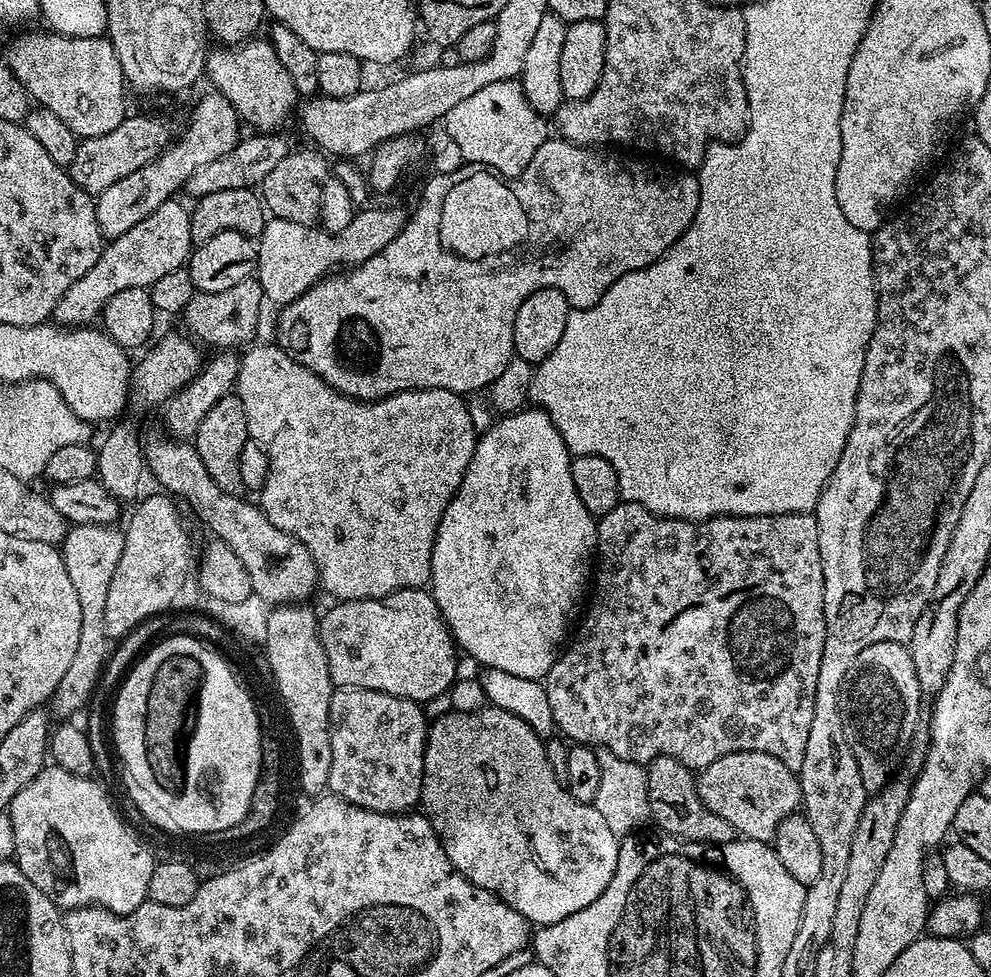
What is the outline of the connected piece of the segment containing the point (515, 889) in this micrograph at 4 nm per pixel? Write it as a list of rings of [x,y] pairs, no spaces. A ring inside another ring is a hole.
[[[485,706],[475,712],[453,710],[447,716],[440,716],[437,720],[431,721],[424,751],[422,782],[422,812],[434,826],[440,839],[440,845],[446,850],[446,858],[450,858],[450,862],[475,888],[485,888],[486,891],[493,892],[498,899],[506,902],[518,914],[526,917],[529,925],[543,926],[562,922],[562,918],[570,918],[570,914],[590,906],[590,902],[594,902],[594,898],[598,898],[602,894],[602,890],[606,890],[610,878],[614,878],[620,849],[620,840],[614,834],[614,830],[610,830],[610,826],[606,826],[606,821],[602,819],[602,814],[598,814],[595,804],[578,802],[568,793],[567,788],[558,782],[550,762],[547,761],[545,741],[540,739],[526,721],[512,713]]]

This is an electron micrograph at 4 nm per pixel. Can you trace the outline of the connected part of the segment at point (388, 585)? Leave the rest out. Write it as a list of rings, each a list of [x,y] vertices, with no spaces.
[[[279,343],[255,344],[245,347],[240,356],[234,394],[240,399],[242,406],[246,406],[248,439],[262,446],[262,450],[266,450],[266,458],[270,458],[270,474],[266,478],[266,486],[258,494],[258,504],[263,508],[266,518],[274,522],[278,530],[286,530],[286,534],[298,538],[298,542],[302,542],[302,546],[310,550],[316,569],[320,572],[319,587],[323,591],[325,588],[333,596],[333,601],[381,600],[383,596],[389,596],[391,592],[403,588],[424,588],[432,578],[432,551],[436,527],[442,522],[442,514],[454,498],[476,449],[478,430],[470,418],[468,400],[459,392],[441,388],[418,388],[414,392],[399,392],[384,400],[371,402],[355,400],[352,396],[343,396],[322,378],[318,378],[318,374],[294,362]]]

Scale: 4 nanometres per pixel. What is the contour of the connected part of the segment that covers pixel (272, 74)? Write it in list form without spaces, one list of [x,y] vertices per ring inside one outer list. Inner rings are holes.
[[[253,38],[235,46],[216,46],[209,51],[206,61],[206,80],[211,87],[234,106],[245,125],[253,124],[257,133],[279,133],[288,119],[293,119],[298,108],[298,93],[294,90],[294,82],[290,82],[290,74],[278,62],[278,54],[274,54],[274,46],[267,39]]]

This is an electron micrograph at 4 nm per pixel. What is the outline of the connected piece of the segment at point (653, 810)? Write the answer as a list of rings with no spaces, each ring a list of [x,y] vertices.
[[[659,756],[648,769],[648,814],[659,831],[665,832],[679,840],[689,840],[699,844],[725,844],[734,842],[738,838],[734,826],[726,822],[726,818],[718,818],[696,789],[697,777],[693,769],[686,767],[669,756]]]

